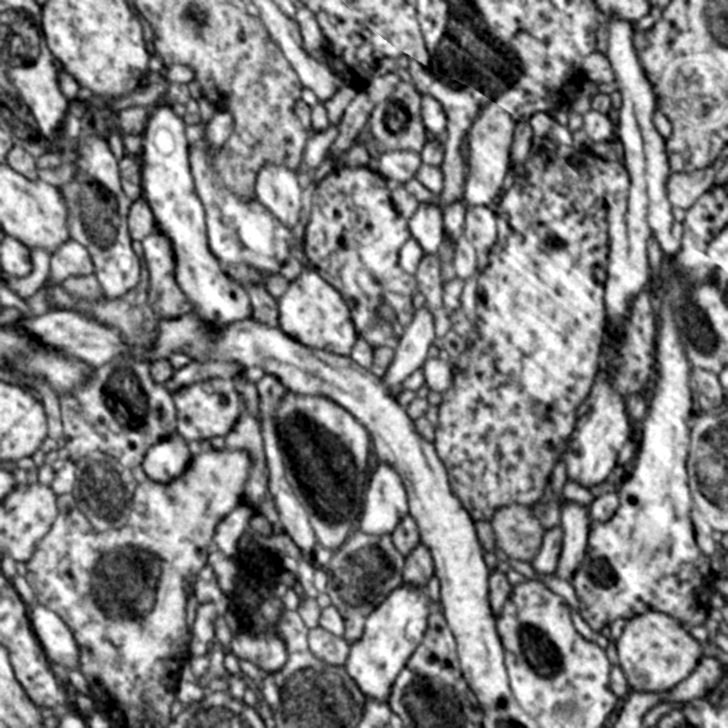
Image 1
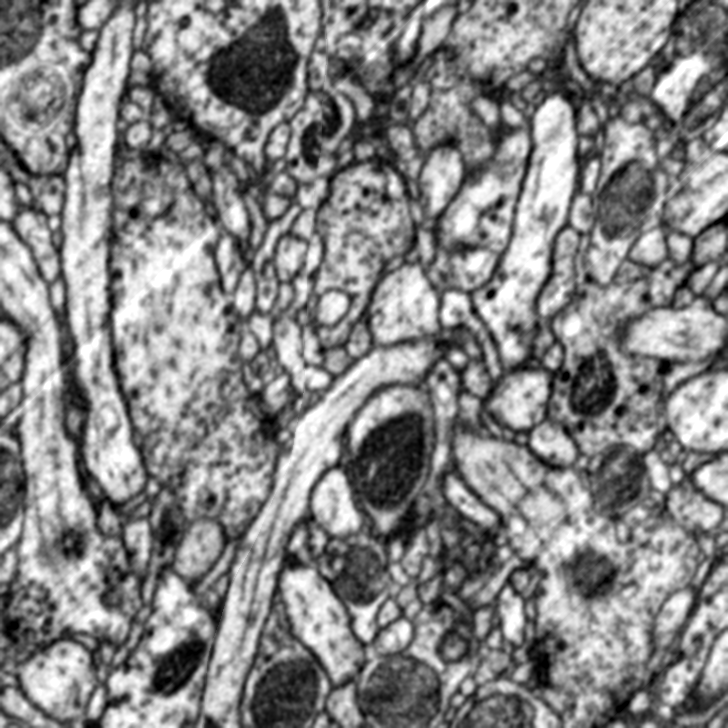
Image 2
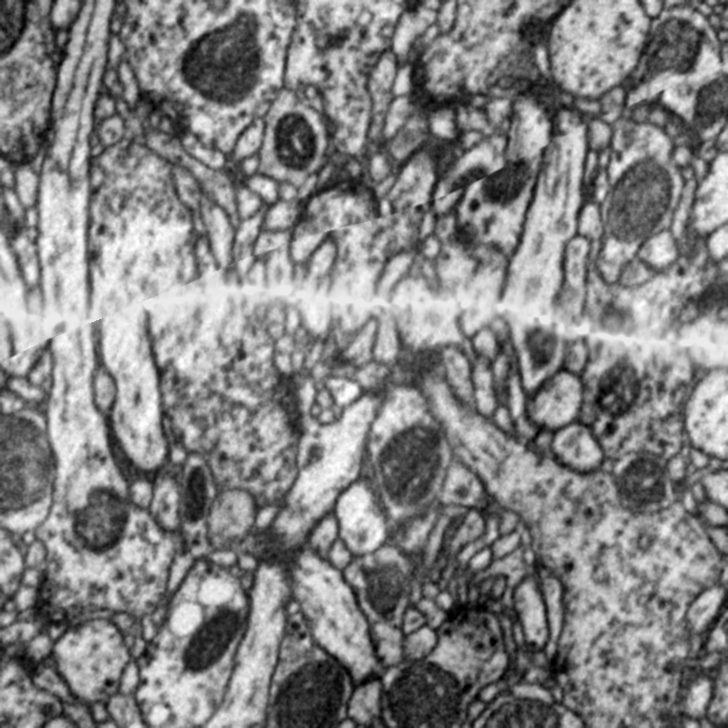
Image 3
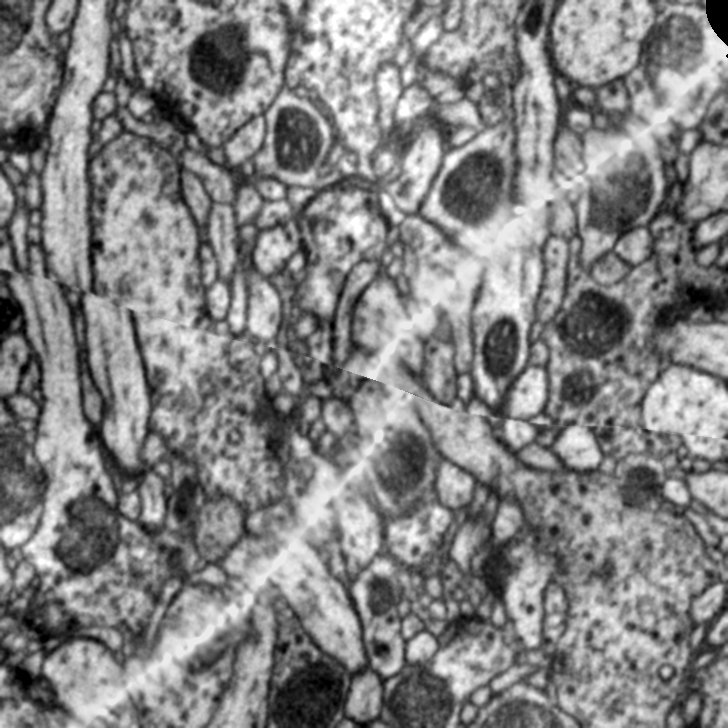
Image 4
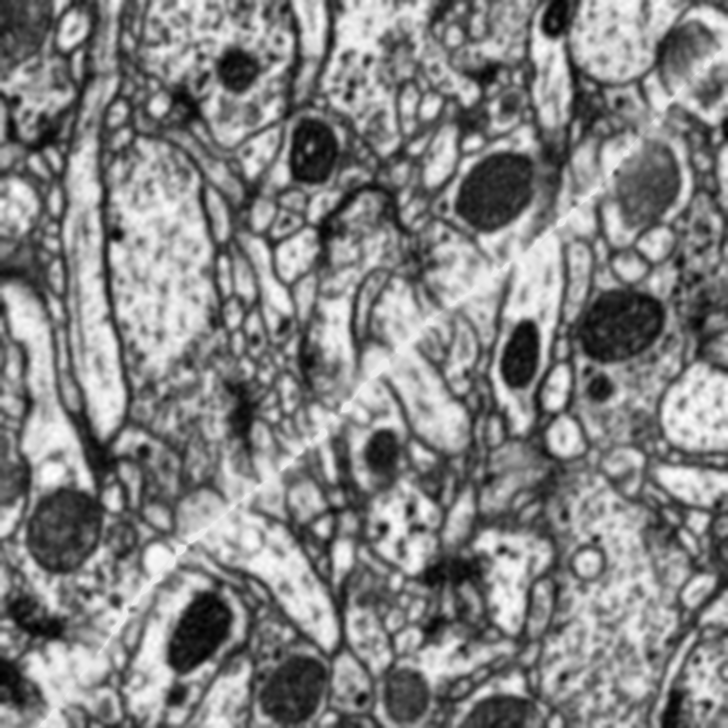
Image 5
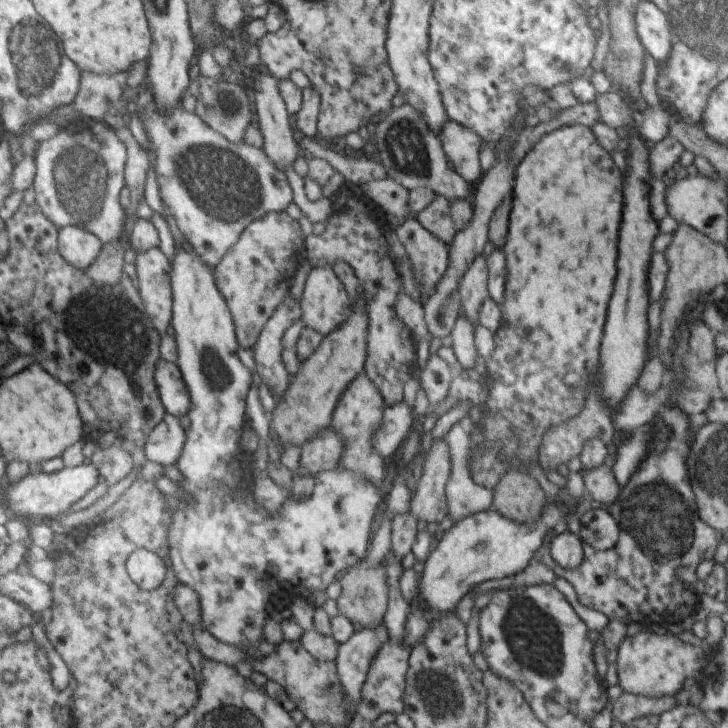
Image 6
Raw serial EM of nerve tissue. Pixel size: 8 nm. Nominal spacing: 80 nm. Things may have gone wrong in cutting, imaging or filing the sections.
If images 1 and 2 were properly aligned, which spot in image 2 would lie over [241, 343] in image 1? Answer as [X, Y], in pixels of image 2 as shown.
[478, 337]

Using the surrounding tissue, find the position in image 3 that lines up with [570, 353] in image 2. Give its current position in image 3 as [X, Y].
[593, 358]

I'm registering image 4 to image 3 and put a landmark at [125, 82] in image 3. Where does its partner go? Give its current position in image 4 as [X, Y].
[127, 77]

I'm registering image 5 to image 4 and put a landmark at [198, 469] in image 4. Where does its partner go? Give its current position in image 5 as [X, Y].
[178, 467]

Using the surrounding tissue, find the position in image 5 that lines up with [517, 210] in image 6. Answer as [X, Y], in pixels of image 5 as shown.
[203, 217]

